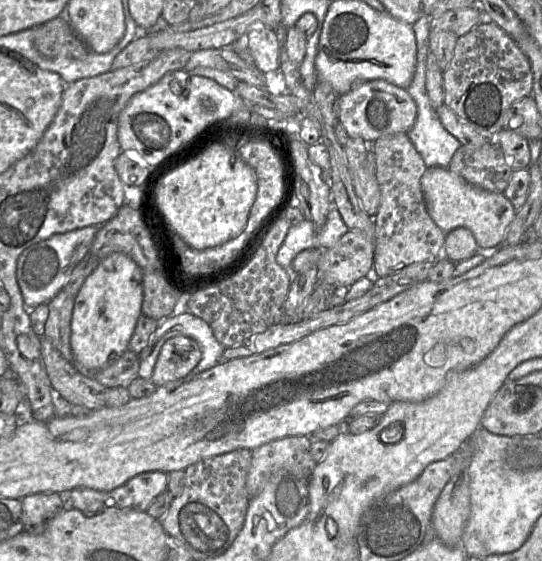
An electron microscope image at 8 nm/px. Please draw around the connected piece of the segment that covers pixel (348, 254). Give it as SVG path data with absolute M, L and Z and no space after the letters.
M348 230L339 241L329 249L310 248L299 252L291 263L295 272L307 270L310 265L318 265L318 282L324 282L334 288L348 288L357 280L373 272L374 244L362 233Z

